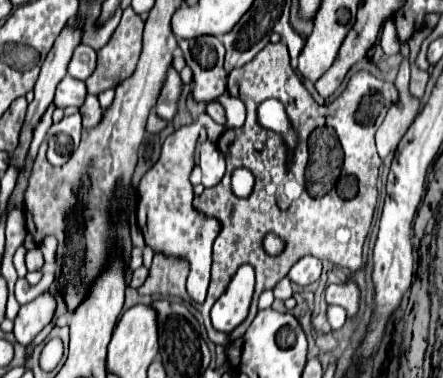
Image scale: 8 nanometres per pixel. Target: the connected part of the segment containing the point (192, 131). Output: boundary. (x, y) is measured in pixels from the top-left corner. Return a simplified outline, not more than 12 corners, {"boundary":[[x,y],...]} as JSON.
{"boundary":[[196,126],[170,134],[140,178],[138,226],[154,252],[190,262],[204,302],[216,218],[192,206]]}

